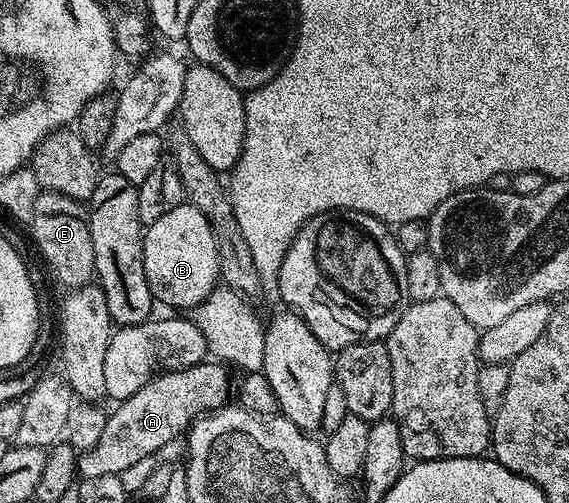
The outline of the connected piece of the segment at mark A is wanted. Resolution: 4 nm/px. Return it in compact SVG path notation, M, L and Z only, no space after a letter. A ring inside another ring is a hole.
M206 360L201 363L197 363L191 367L186 367L179 370L164 371L157 374L152 380L148 381L143 385L135 394L133 394L129 399L120 401L116 406L115 410L111 410L107 415L107 420L105 426L99 437L99 442L90 451L84 451L76 457L76 475L81 479L96 479L103 475L124 475L125 471L135 467L139 462L143 461L145 458L153 455L155 452L159 451L161 448L165 447L167 444L171 443L173 440L179 439L190 429L191 423L195 421L198 417L205 413L211 413L212 410L218 410L220 407L228 403L229 396L229 374L227 372L228 367L224 363L216 362L213 360Z

